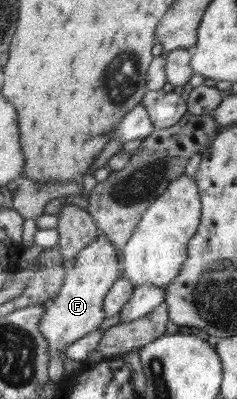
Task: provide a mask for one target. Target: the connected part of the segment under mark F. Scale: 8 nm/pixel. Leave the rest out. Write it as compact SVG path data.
M101 234L99 238L84 249L75 258L74 265L68 265L61 292L51 303L46 304L44 316L41 318L40 331L49 342L49 380L58 383L64 374L65 348L79 338L99 328L104 322L105 312L103 300L112 284L118 280L119 264L114 245Z

